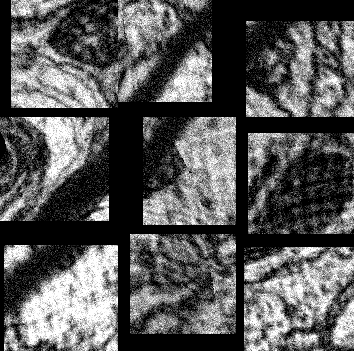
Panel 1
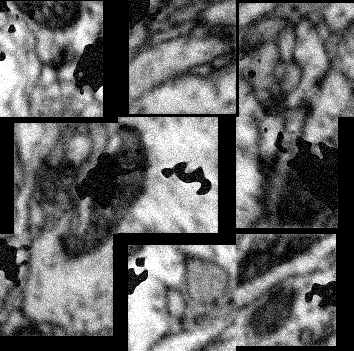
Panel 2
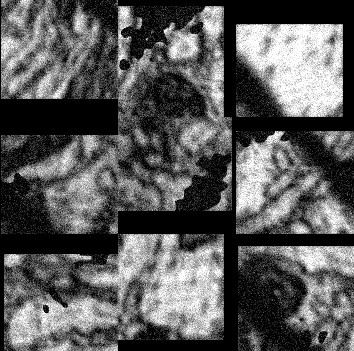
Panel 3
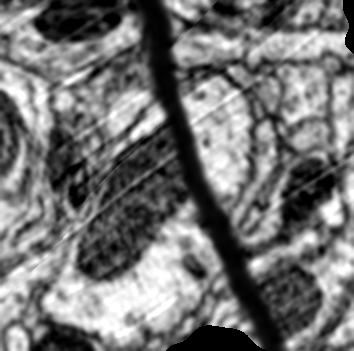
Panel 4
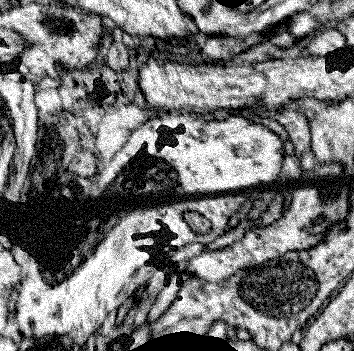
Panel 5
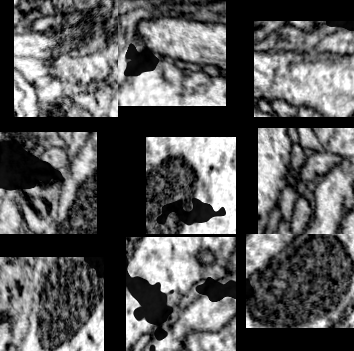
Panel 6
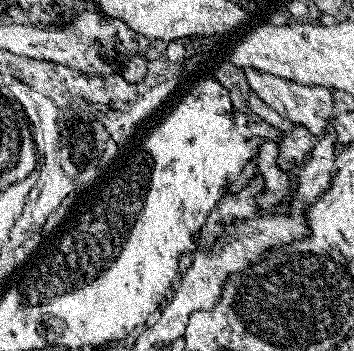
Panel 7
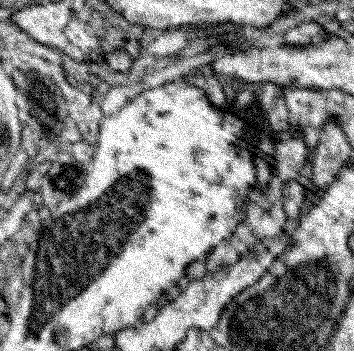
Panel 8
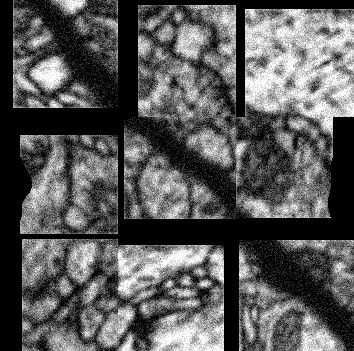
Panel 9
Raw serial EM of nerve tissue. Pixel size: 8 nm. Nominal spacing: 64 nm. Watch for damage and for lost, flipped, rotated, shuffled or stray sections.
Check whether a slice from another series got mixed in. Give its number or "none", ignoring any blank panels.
9

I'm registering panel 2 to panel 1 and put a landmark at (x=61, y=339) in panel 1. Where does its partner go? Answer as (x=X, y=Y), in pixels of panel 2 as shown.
(x=71, y=313)

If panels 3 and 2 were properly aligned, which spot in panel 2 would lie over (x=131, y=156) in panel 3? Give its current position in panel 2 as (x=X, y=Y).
(x=280, y=49)

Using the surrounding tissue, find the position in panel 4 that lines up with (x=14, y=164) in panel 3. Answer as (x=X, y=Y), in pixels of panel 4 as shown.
(x=264, y=252)

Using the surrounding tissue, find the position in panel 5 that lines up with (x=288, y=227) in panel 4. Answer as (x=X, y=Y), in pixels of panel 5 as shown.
(x=300, y=234)

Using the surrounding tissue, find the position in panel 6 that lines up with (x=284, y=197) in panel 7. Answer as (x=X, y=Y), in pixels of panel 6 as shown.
(x=314, y=214)

